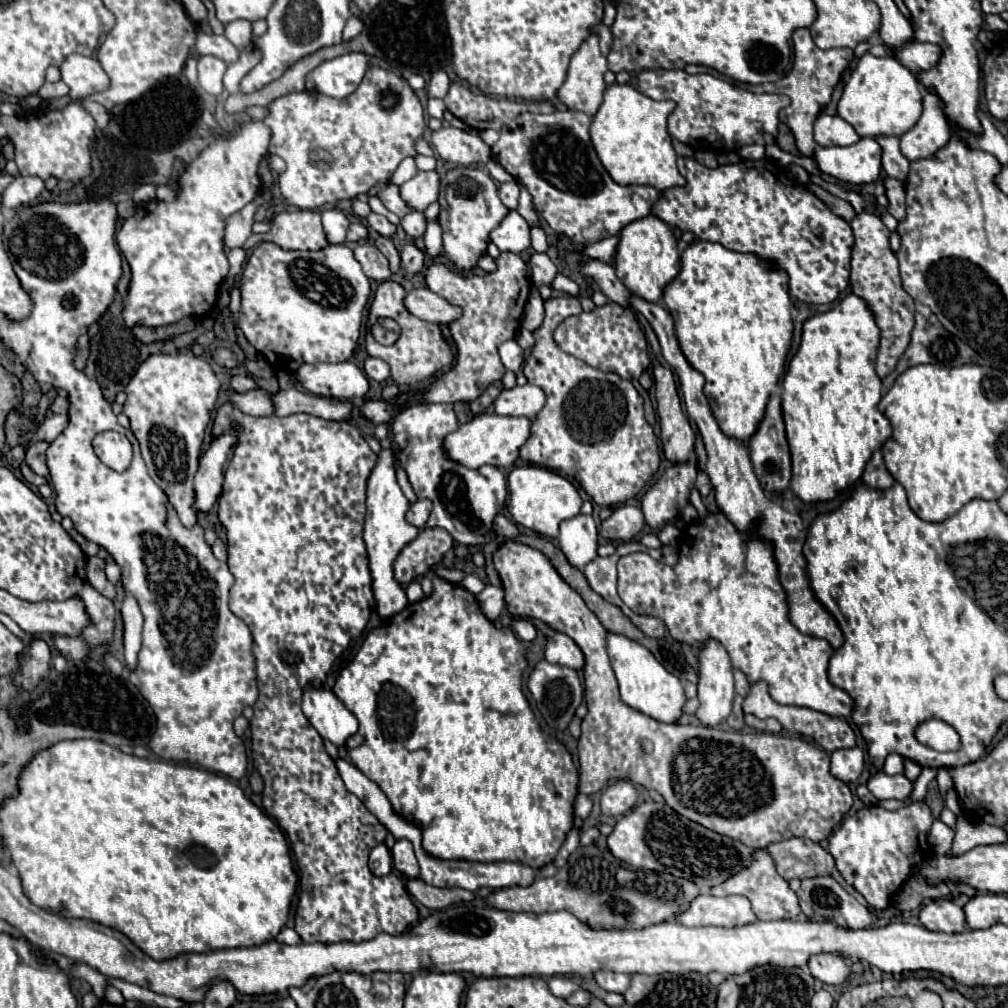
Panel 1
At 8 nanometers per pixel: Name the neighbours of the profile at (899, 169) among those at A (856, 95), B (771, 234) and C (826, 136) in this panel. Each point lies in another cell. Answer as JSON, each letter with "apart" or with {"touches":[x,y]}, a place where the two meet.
{"A":{"touches":[887,136]},"B":"apart","C":"apart"}

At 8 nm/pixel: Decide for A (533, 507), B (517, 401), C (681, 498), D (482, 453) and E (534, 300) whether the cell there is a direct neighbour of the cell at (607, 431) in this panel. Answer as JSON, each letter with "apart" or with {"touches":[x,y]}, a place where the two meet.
{"A":{"touches":[553,470]},"B":{"touches":[544,394]},"C":{"touches":[654,479]},"D":{"touches":[526,442]},"E":{"touches":[542,319]}}

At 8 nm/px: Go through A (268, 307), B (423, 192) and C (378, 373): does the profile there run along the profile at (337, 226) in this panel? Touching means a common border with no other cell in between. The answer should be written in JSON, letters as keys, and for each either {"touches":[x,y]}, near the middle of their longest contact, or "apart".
{"A":{"touches":[337,244]},"B":"apart","C":"apart"}

